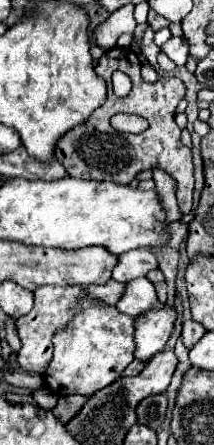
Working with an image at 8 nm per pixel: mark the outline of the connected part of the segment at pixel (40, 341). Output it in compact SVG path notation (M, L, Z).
M42 285L34 291L34 307L28 315L20 317L20 329L18 335L22 339L22 349L18 353L18 363L28 373L44 373L50 359L52 359L52 337L70 323L78 311L84 311L86 307L98 307L104 305L104 301L88 297L86 287L80 285L68 285L68 287L54 287L54 285Z

